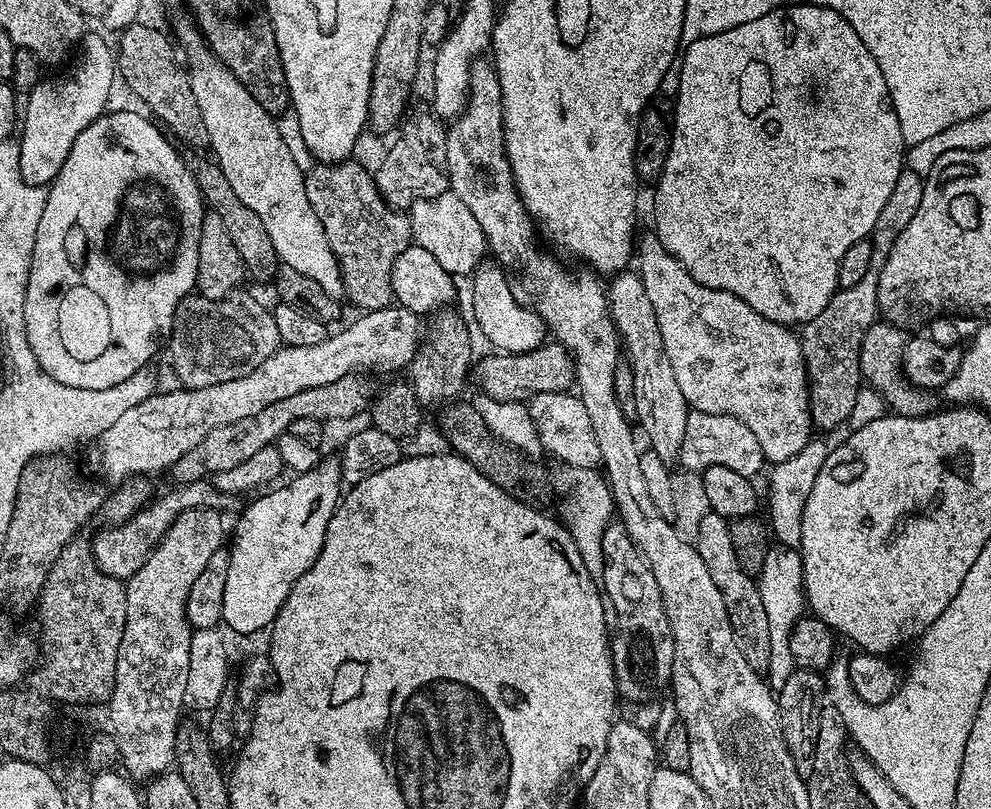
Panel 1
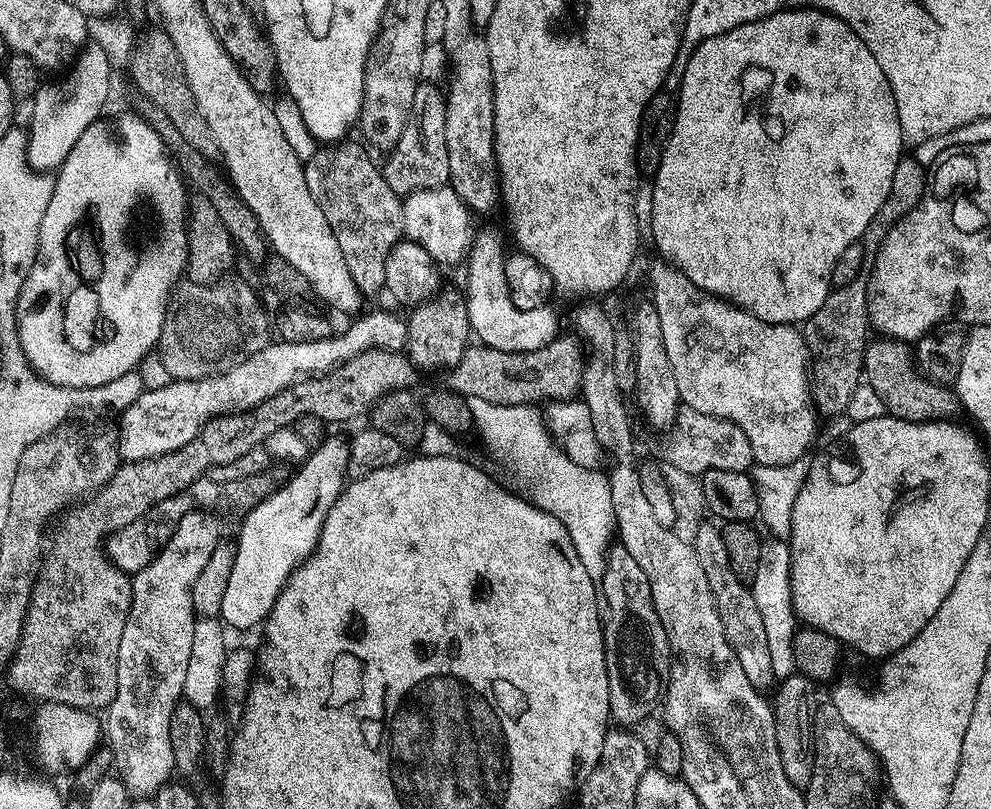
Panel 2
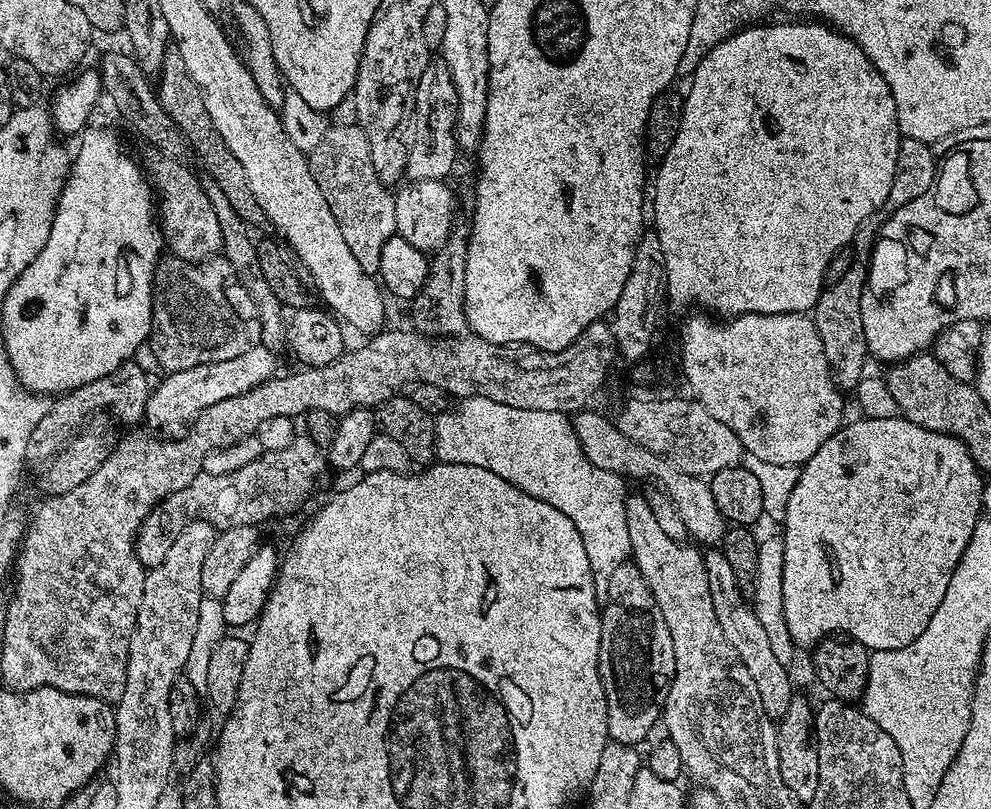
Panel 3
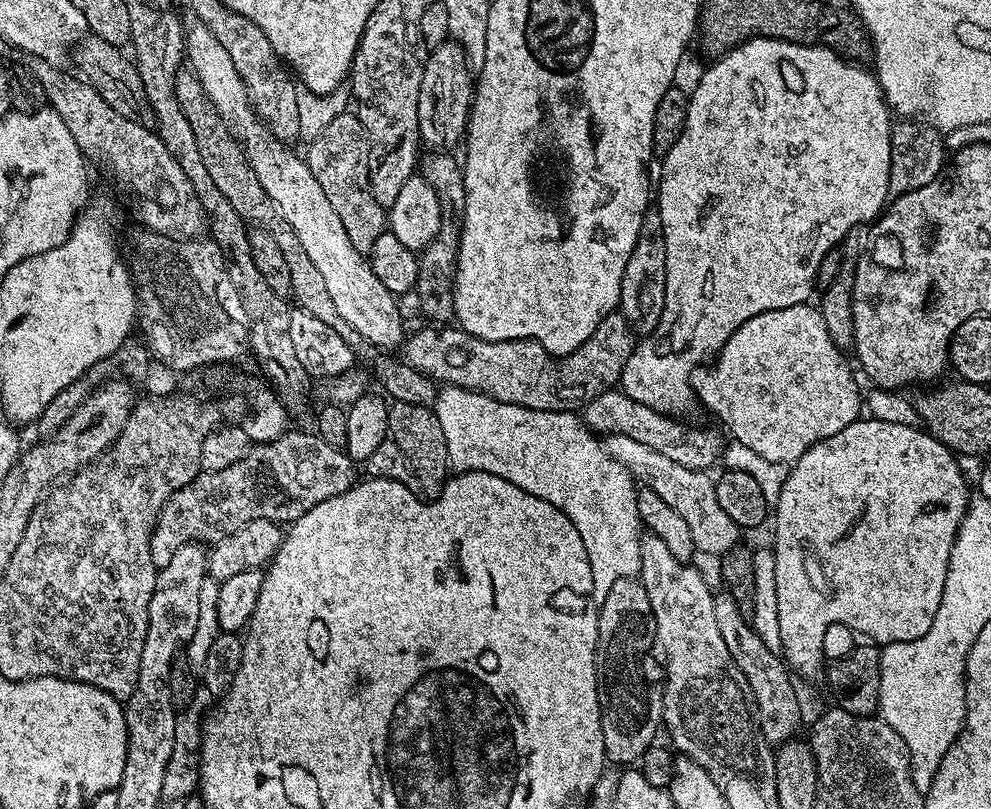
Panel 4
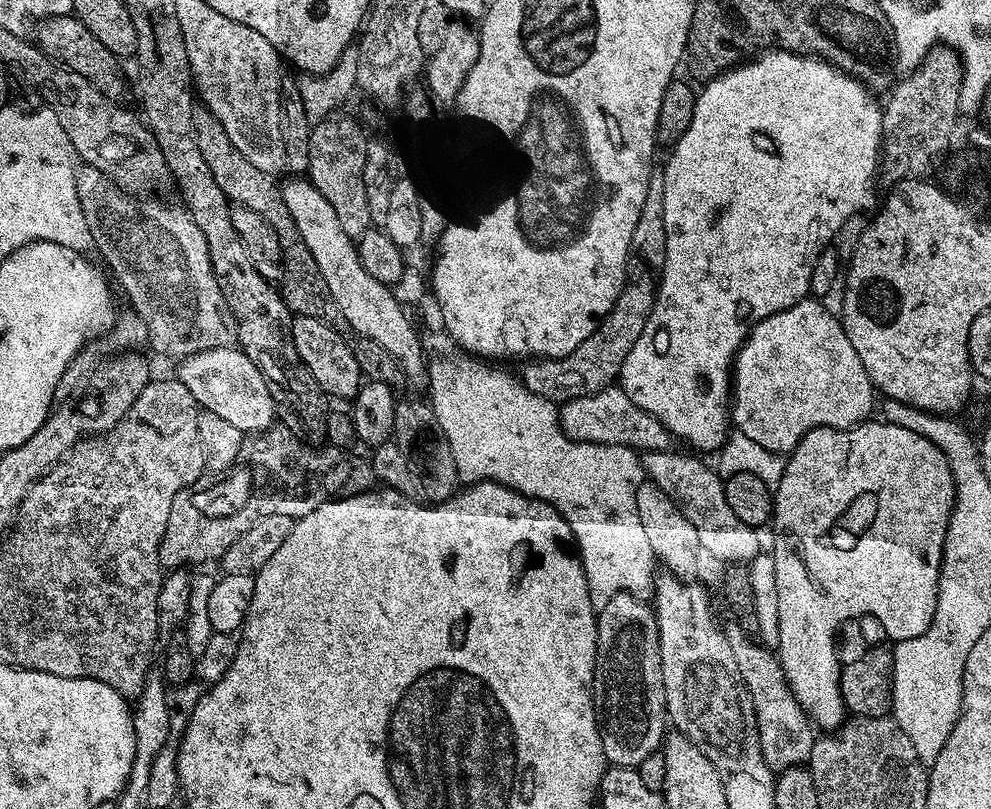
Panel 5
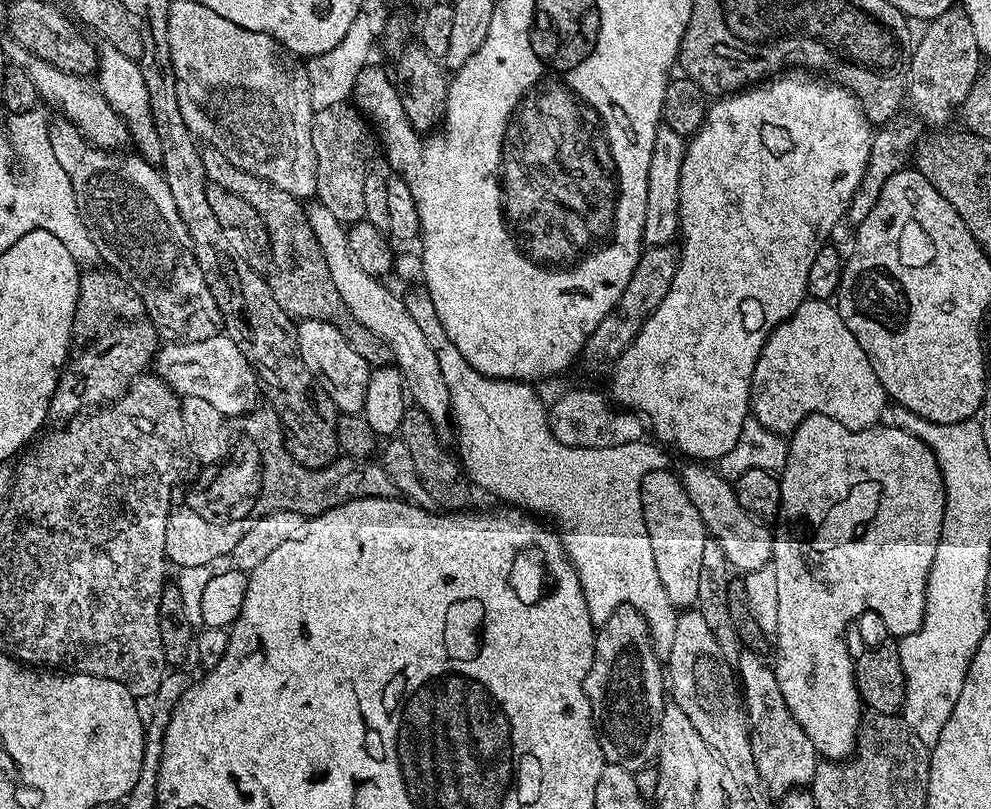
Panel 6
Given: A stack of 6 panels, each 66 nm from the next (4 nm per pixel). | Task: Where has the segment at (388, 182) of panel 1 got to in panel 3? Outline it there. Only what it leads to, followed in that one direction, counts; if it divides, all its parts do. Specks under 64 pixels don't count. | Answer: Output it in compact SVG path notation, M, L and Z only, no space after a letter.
M443 58L429 59L426 70L422 70L422 78L418 78L418 90L416 91L416 115L414 117L414 127L410 133L410 143L408 145L408 158L406 160L405 177L408 180L443 180L449 179L448 175L452 172L452 167L456 164L458 149L456 147L456 111L458 110L458 90L454 90L454 78L450 76L450 70Z

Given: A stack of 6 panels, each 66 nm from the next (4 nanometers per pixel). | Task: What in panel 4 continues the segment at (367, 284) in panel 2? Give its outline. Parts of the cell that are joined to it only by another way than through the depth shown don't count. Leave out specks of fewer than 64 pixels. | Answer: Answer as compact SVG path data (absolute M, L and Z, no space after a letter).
M351 111L343 112L322 134L307 141L306 159L310 174L318 178L318 186L326 193L330 206L338 213L338 218L354 250L368 253L374 246L374 238L386 230L386 210L374 200L370 190L368 173L368 135L362 122Z

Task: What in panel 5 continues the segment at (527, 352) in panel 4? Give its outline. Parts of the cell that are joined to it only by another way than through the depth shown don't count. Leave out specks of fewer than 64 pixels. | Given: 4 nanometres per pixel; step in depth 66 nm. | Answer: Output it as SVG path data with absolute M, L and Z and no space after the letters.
M640 276L629 279L625 283L624 289L620 291L620 296L616 299L616 305L610 310L610 314L600 321L600 325L594 330L594 334L590 338L586 338L586 342L582 342L582 346L578 346L570 354L561 356L559 360L550 360L547 358L532 358L527 361L528 364L524 368L524 376L522 382L534 394L545 396L547 400L553 402L563 402L573 400L574 398L582 398L583 396L592 396L596 392L601 392L604 388L611 388L617 383L622 366L626 362L626 354L630 354L630 350L634 350L634 342L638 342L638 334L642 334L642 326L646 317L652 313L652 305L656 303L657 285L648 276Z

